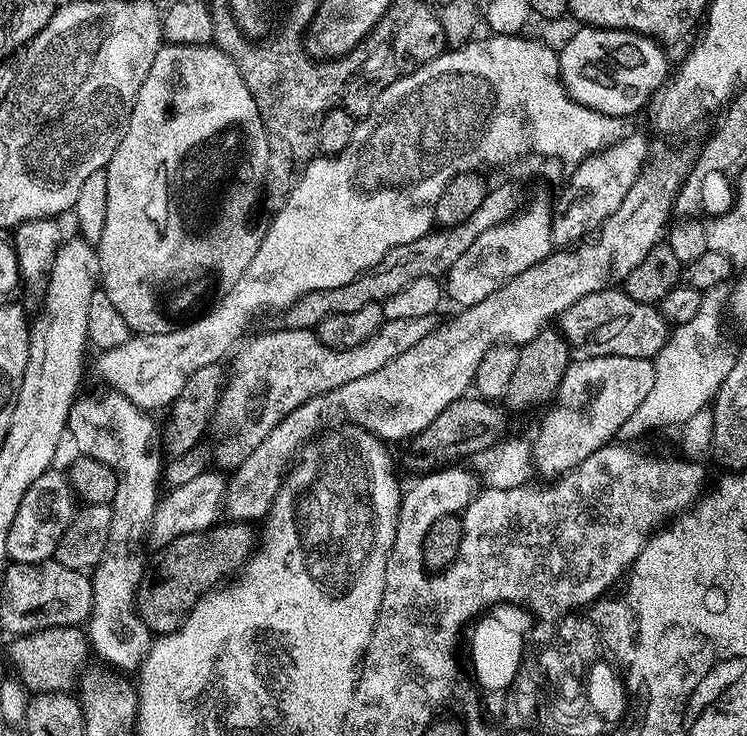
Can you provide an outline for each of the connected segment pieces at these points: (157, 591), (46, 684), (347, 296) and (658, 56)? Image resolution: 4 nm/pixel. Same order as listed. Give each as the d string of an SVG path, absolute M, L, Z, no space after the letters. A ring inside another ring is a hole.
M224 522L221 528L216 527L211 527L203 534L193 534L172 541L157 551L160 553L153 564L151 561L136 592L136 610L153 633L173 632L180 627L192 608L194 597L199 598L205 592L215 589L223 576L231 577L253 551L254 532L252 536L251 523Z
M79 627L71 628L43 628L37 632L25 632L17 635L16 640L8 648L8 656L12 659L12 664L16 667L15 675L29 689L32 690L51 690L53 692L68 692L71 684L77 683L76 675L80 672L80 667L84 664L84 659L90 656L90 641Z
M462 222L454 225L453 228L441 227L439 230L427 232L422 238L414 238L414 242L394 246L394 250L386 253L373 268L362 273L357 280L346 282L344 286L322 292L307 292L306 295L301 296L295 304L287 309L287 327L312 330L317 327L315 324L323 316L325 318L331 317L333 314L345 316L350 312L357 312L362 306L380 304L390 299L394 294L398 294L398 290L402 290L402 286L414 282L414 278L443 277L450 270L450 266L454 266L454 262L458 262L458 258L462 258L462 254L466 254L466 250L470 250L471 244L477 238L476 224Z
M577 27L577 32L559 49L560 80L564 89L577 104L600 112L603 116L628 118L632 108L640 108L649 103L656 93L664 87L670 76L665 49L649 36L639 36L637 32L622 32L619 28Z

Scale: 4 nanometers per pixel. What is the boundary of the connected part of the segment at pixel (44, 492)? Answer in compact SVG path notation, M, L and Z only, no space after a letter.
M49 470L43 472L26 490L16 517L6 534L6 550L8 560L14 564L43 564L53 559L58 542L72 521L74 493L68 486L68 477L63 471Z

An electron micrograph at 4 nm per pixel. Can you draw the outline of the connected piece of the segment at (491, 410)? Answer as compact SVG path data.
M461 398L450 402L434 422L411 441L412 452L416 455L416 464L420 470L436 470L441 466L460 462L463 456L472 456L483 448L491 449L501 439L500 431L504 428L504 418L496 409L495 403L479 398Z

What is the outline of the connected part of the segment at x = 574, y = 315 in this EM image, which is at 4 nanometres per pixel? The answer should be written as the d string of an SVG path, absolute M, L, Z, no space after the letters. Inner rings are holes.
M609 286L586 298L578 298L558 317L558 331L568 341L569 349L580 351L581 357L625 356L654 358L670 339L670 325L651 304L634 302L619 287Z

